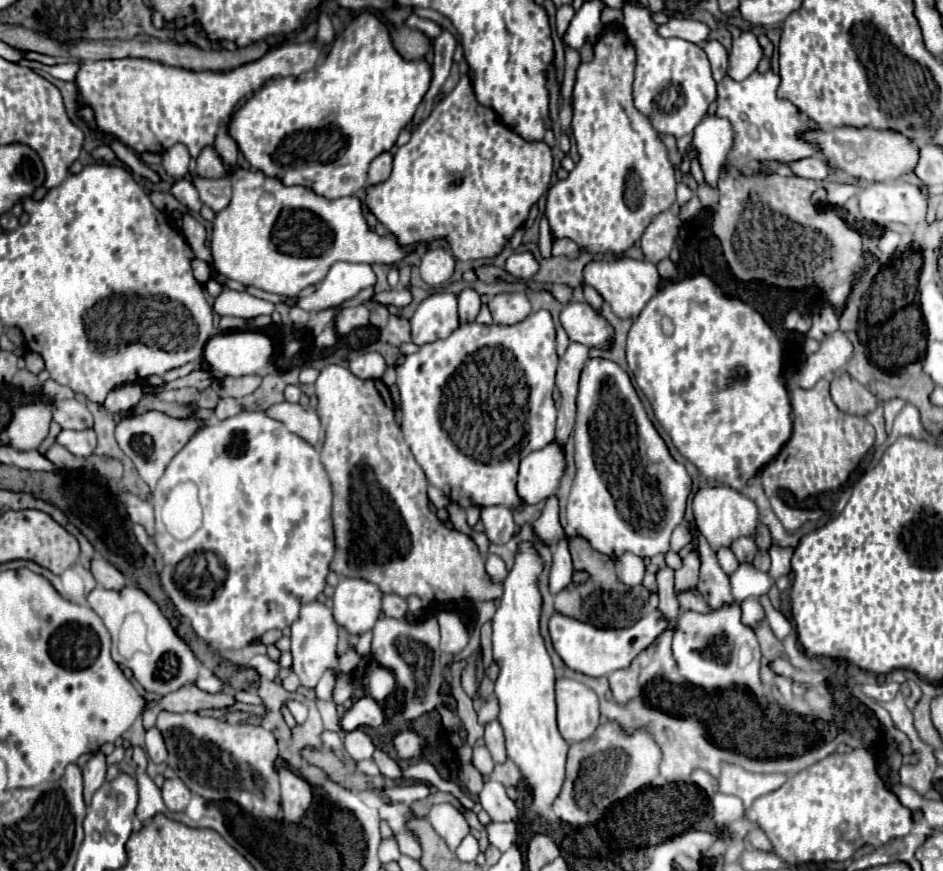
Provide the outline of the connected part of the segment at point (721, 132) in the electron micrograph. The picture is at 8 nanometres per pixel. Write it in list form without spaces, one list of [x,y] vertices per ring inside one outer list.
[[[704,116],[704,120],[694,130],[694,146],[700,154],[700,166],[706,176],[706,184],[716,188],[718,168],[726,160],[732,148],[732,128],[730,122],[718,116]]]

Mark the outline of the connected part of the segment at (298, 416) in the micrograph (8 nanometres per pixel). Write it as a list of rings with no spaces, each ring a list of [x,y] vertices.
[[[280,402],[272,404],[266,414],[278,422],[282,422],[290,432],[298,434],[304,438],[308,444],[318,446],[324,440],[324,430],[322,424],[316,416],[314,410],[302,408],[300,404],[290,404],[290,402]]]

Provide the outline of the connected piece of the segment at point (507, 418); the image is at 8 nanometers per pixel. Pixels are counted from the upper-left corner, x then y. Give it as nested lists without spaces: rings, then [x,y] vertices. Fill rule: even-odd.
[[[540,310],[530,314],[528,318],[524,318],[518,324],[512,326],[500,326],[500,324],[478,324],[478,322],[470,322],[470,324],[462,324],[460,328],[456,328],[448,338],[440,340],[440,342],[430,342],[420,346],[414,354],[404,356],[404,362],[400,366],[396,366],[396,386],[400,392],[400,412],[402,412],[402,434],[416,458],[416,462],[422,466],[428,484],[440,488],[452,502],[460,504],[462,508],[468,506],[508,506],[508,508],[520,508],[524,506],[524,502],[520,502],[520,496],[516,494],[516,478],[518,478],[518,466],[520,460],[526,458],[530,452],[534,450],[542,450],[544,446],[548,446],[548,442],[554,440],[554,426],[556,426],[556,406],[552,400],[552,390],[554,390],[554,376],[556,376],[556,368],[558,368],[558,356],[556,356],[556,330],[554,330],[554,322],[550,312]],[[520,372],[524,374],[524,380],[528,384],[528,392],[520,394]]]

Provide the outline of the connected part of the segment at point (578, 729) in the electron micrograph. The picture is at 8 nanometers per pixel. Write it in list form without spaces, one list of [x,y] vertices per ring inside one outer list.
[[[570,678],[556,680],[556,704],[558,728],[568,744],[582,742],[594,734],[600,712],[598,696],[588,686]]]

